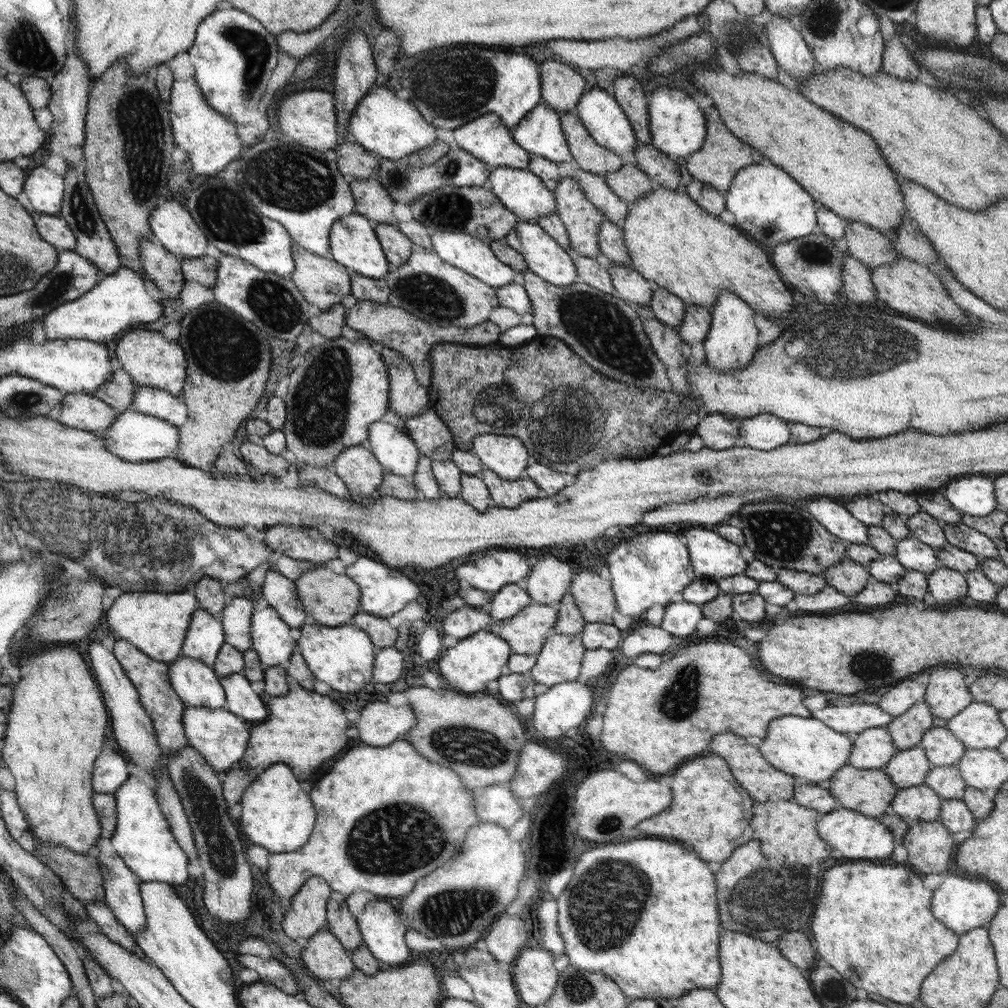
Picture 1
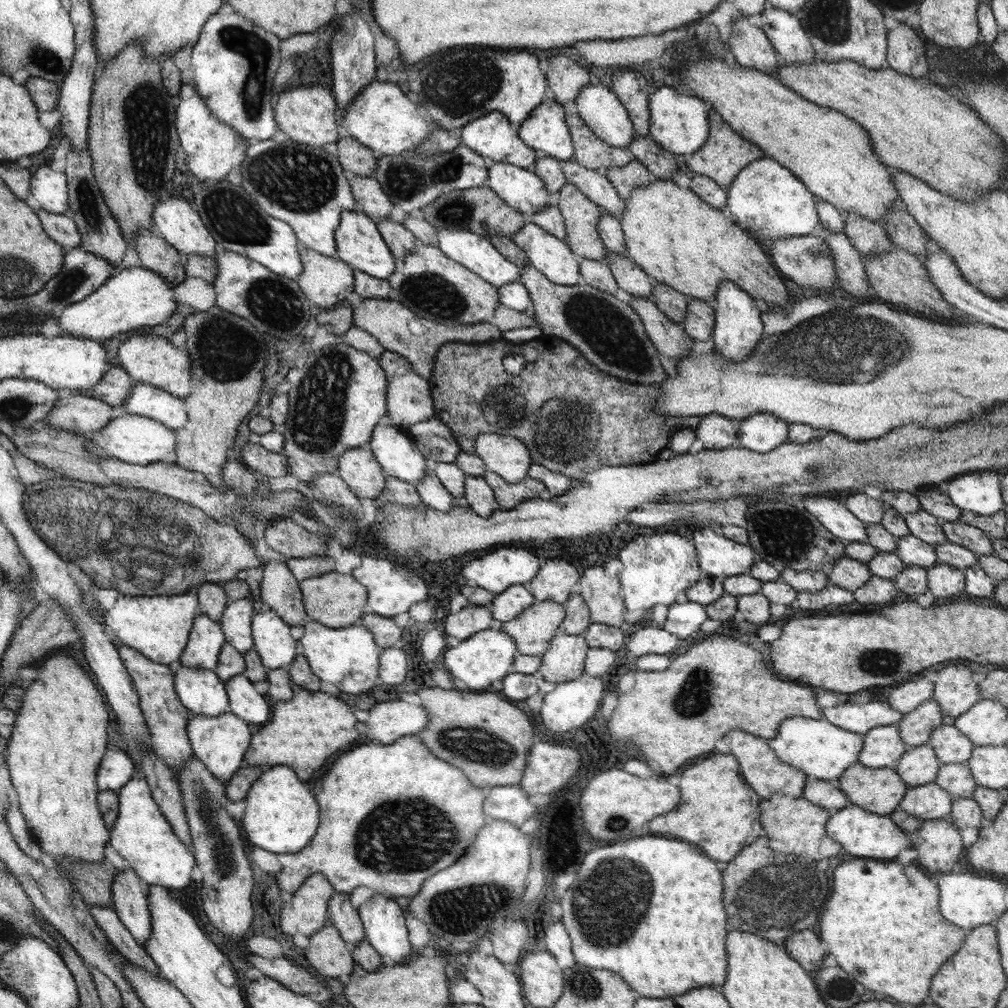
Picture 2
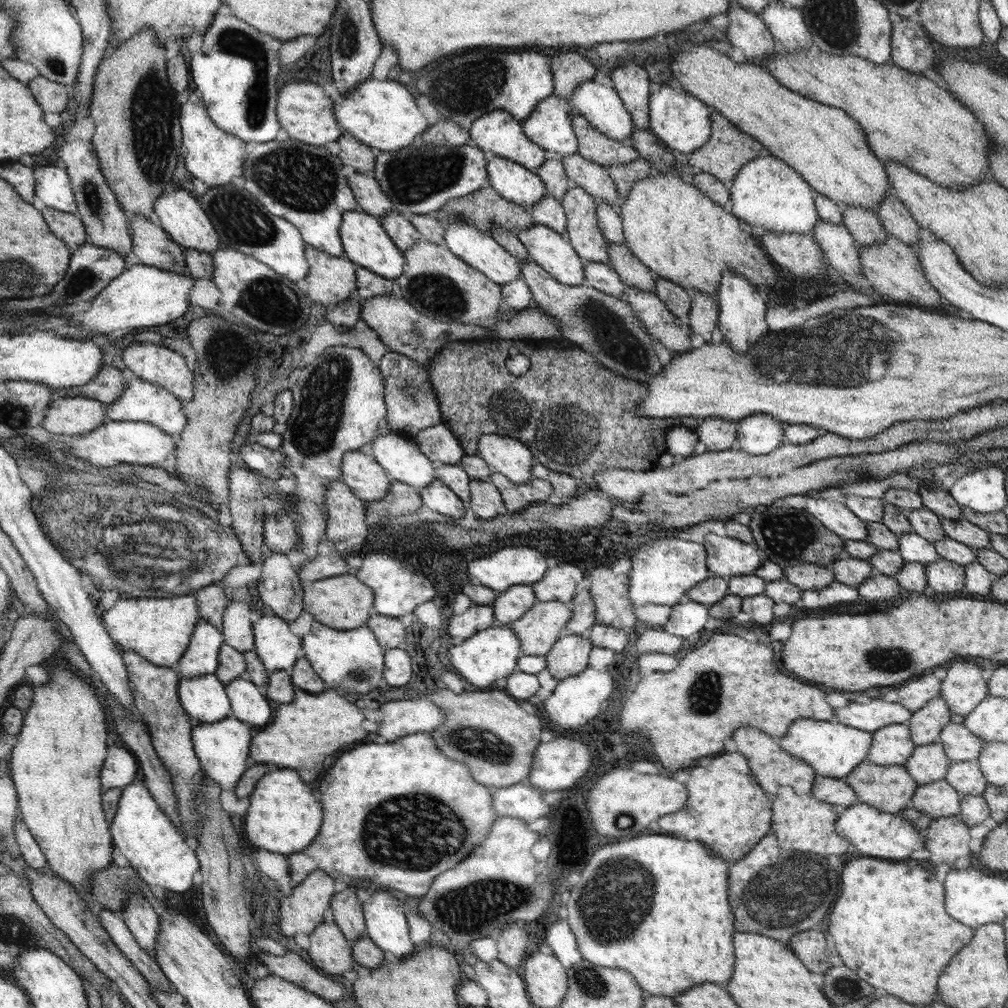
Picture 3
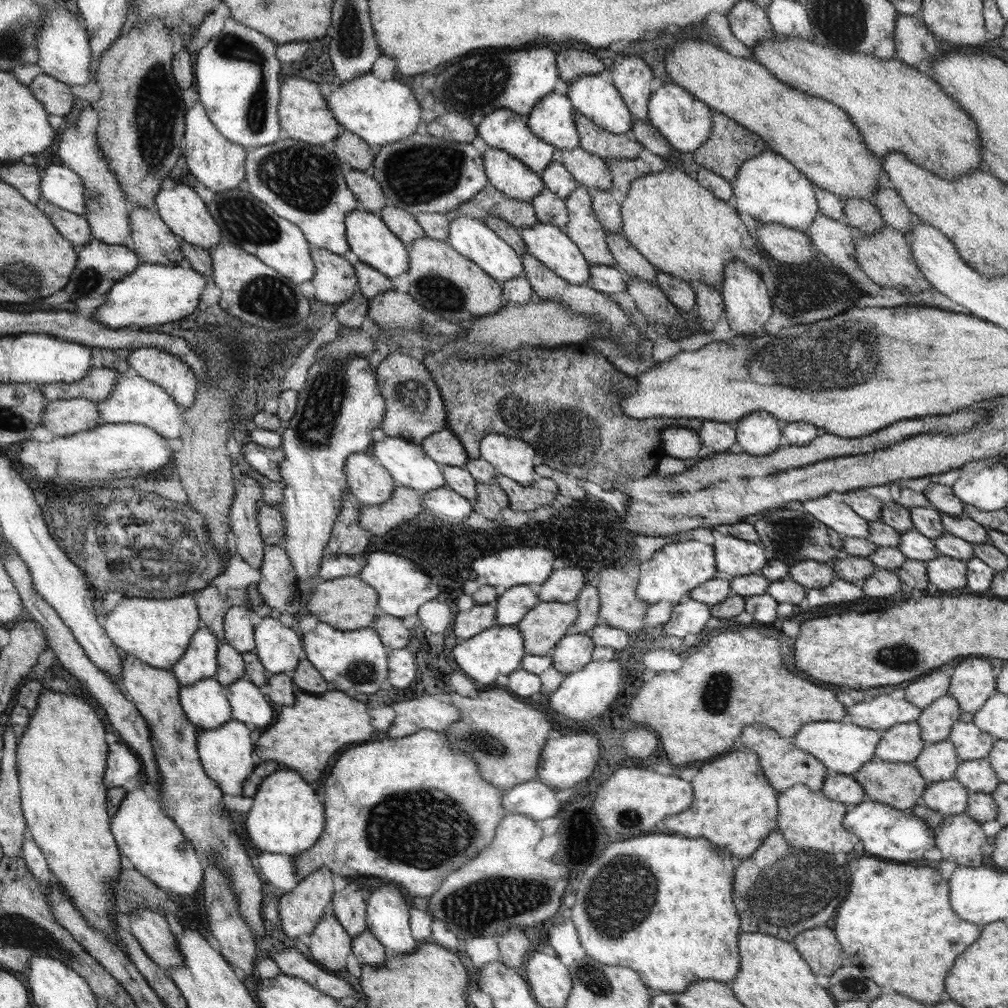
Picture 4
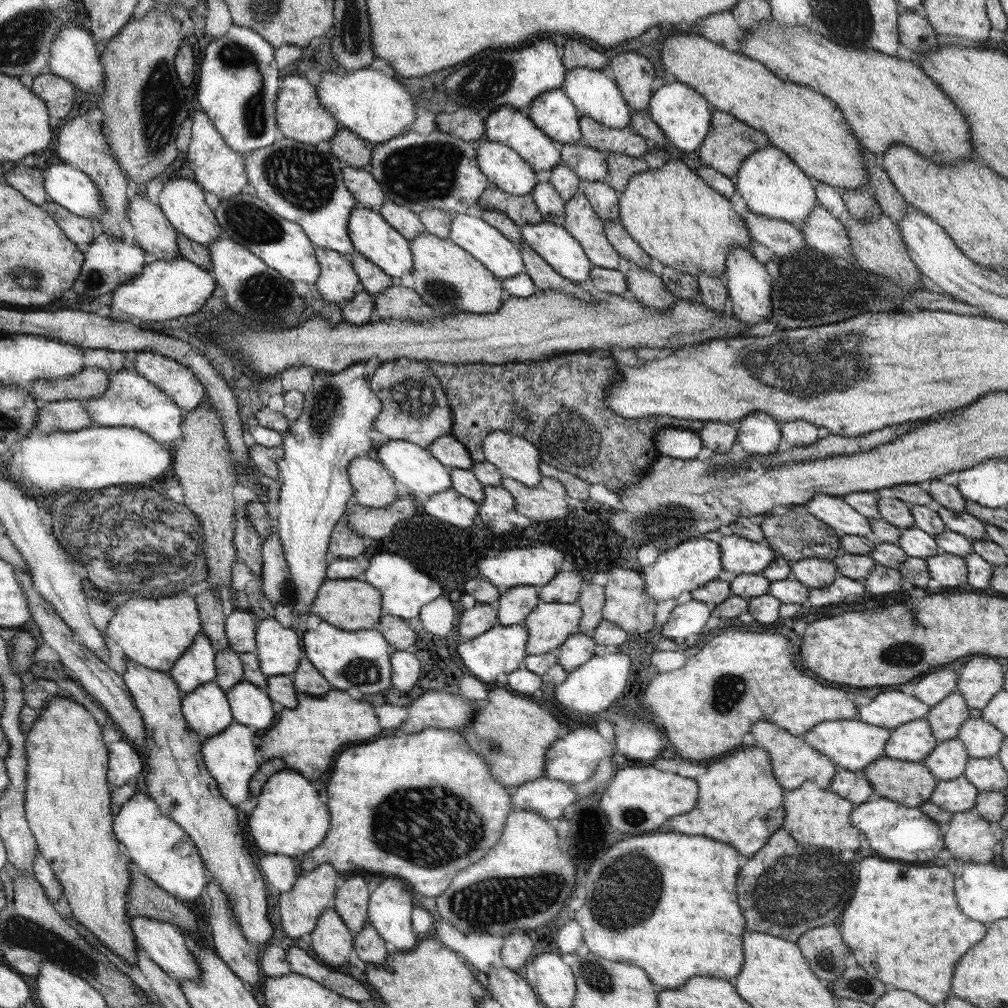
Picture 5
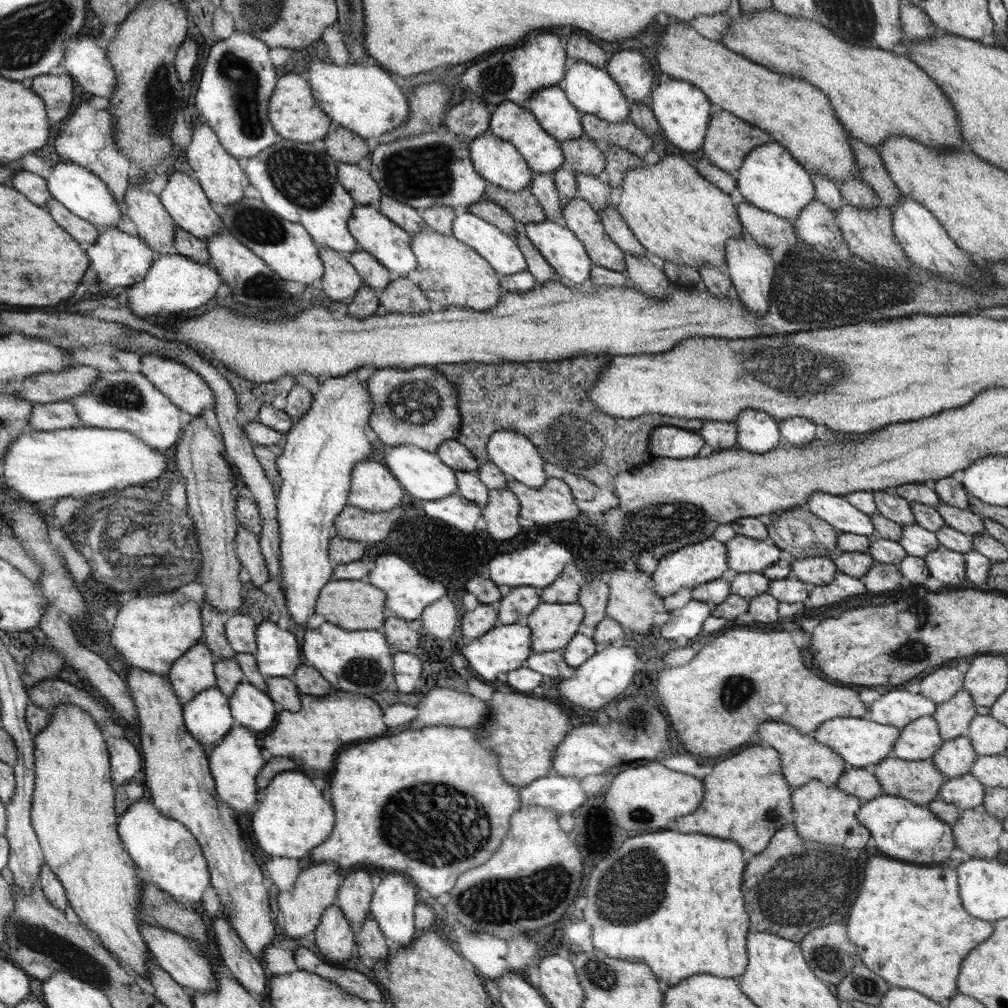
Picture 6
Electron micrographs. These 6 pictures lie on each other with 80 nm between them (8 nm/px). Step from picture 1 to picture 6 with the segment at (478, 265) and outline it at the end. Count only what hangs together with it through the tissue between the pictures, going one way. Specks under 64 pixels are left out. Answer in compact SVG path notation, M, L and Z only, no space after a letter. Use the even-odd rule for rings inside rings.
M458 213L452 230L454 237L485 257L500 276L514 275L529 267L516 238L477 214Z

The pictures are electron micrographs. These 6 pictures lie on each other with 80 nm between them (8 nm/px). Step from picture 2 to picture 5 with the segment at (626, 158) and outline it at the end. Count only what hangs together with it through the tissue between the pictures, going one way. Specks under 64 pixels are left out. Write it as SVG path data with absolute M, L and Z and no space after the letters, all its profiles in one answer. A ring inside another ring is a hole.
M581 116L582 143L600 153L615 153L641 159L648 150L648 141L630 126L624 129L607 128L606 125Z

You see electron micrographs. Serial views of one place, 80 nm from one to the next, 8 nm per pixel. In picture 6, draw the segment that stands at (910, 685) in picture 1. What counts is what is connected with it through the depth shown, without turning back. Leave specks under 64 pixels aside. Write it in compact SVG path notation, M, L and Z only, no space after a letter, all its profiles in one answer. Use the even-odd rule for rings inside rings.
M956 664L955 667L943 666L922 680L919 693L939 705L963 689L964 678L966 674L958 672Z

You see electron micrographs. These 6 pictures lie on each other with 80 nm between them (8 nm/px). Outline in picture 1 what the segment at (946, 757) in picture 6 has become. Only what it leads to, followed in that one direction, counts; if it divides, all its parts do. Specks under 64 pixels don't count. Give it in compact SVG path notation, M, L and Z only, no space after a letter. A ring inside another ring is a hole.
M918 746L898 751L889 763L884 765L883 771L898 789L903 789L923 784L930 769L932 766L926 751Z

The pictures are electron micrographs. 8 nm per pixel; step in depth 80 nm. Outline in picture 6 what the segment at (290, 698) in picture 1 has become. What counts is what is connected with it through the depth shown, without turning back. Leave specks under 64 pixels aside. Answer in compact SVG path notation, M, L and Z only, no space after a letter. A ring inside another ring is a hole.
M332 690L326 698L306 696L302 693L300 700L302 700L300 712L286 712L282 709L282 712L278 713L278 724L271 728L270 732L263 734L262 746L268 750L272 758L261 770L262 776L258 776L257 787L262 790L268 786L272 776L286 770L298 770L298 766L308 776L312 776L314 766L314 772L320 772L316 776L324 778L332 770L338 746L344 748L348 744L370 742L372 738L391 733L384 722L382 709L370 697ZM286 758L294 760L298 766Z

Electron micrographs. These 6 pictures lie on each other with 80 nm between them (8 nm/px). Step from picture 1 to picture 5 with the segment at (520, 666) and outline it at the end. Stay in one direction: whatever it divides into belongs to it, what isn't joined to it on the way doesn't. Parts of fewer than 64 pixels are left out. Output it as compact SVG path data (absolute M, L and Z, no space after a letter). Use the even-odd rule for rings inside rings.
M544 602L537 604L537 608L529 615L525 622L526 631L529 633L528 655L525 658L525 669L542 677L546 670L557 663L558 648L572 636L579 632L583 616L580 605L562 604L559 602Z

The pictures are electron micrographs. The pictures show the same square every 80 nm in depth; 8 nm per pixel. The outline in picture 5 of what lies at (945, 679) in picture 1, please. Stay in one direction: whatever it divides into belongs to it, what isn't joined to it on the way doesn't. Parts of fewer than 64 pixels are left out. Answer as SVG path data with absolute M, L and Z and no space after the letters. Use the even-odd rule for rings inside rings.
M972 656L958 672L956 692L963 696L968 708L982 710L992 697L1004 689L1004 668L994 657Z

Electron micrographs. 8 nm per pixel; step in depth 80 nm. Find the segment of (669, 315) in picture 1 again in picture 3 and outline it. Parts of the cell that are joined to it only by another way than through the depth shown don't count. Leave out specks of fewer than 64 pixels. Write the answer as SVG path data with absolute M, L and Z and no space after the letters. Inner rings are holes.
M656 278L655 294L676 318L687 324L692 306L692 293L679 284L670 283L670 280Z

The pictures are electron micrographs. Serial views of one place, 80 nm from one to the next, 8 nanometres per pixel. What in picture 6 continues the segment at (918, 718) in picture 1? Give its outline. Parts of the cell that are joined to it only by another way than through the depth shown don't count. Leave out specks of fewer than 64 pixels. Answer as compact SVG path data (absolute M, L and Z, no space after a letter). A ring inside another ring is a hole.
M962 689L950 700L939 704L931 717L938 723L940 736L945 741L965 736L970 721L976 715L976 705L970 692Z

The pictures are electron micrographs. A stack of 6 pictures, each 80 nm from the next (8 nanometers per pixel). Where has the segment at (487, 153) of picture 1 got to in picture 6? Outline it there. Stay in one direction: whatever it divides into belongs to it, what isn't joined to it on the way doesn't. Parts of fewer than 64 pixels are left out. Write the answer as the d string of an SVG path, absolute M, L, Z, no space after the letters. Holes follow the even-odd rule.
M512 101L500 103L489 120L489 130L496 137L509 141L521 152L530 169L536 173L554 173L564 167L566 158L561 142L542 129L537 117L524 105Z

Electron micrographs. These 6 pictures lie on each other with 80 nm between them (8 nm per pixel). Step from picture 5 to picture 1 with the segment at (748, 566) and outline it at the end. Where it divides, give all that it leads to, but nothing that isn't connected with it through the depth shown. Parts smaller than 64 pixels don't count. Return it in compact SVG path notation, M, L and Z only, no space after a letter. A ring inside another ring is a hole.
M688 528L684 530L684 536L686 536L686 544L688 545L689 555L692 557L690 559L690 564L693 565L694 572L697 576L708 576L714 580L719 580L724 577L742 575L749 566L749 563L744 560L742 555L740 555L741 545L734 544L733 541L726 540L721 534L717 533L714 528Z

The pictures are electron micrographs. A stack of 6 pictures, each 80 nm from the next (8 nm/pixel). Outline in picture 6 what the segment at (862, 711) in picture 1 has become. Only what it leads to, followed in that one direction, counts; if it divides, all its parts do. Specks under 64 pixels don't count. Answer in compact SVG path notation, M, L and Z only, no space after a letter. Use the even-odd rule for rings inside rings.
M892 690L868 706L865 718L878 723L905 727L907 724L924 716L932 716L938 704L920 693L910 693L907 690Z

